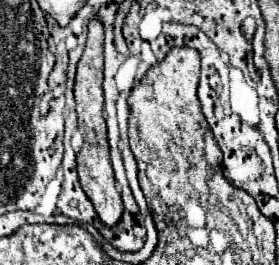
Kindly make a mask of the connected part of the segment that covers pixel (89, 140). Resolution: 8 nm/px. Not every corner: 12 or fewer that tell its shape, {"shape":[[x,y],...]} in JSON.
{"shape":[[88,23],[74,99],[84,147],[78,177],[102,225],[122,199],[102,119],[102,25]]}

